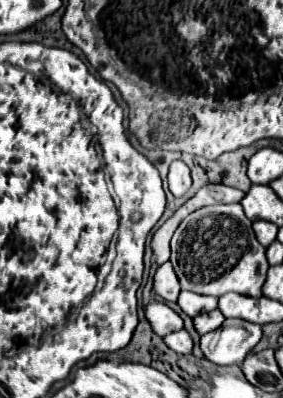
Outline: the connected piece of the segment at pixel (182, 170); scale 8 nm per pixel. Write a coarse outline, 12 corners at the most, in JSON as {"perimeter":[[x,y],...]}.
{"perimeter":[[174,161],[168,171],[168,189],[182,197],[192,185],[184,161]]}

